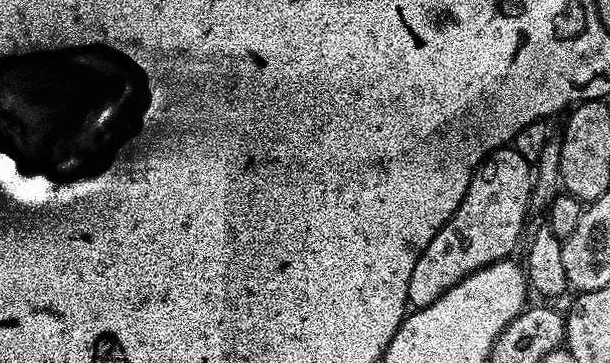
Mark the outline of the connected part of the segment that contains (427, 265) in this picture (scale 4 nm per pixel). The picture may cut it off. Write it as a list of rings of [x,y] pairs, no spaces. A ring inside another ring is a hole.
[[[512,146],[491,152],[474,171],[472,182],[450,221],[428,242],[424,254],[420,254],[416,270],[412,270],[412,282],[408,282],[409,307],[432,306],[432,302],[473,272],[507,259],[522,236],[526,211],[531,211],[531,187],[531,161],[525,160]]]

